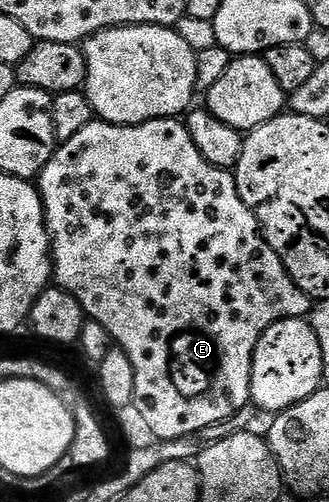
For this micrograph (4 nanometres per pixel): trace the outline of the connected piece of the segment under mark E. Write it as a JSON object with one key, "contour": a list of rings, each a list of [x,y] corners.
{"contour":[[[156,118],[150,122],[140,122],[138,126],[116,126],[113,122],[94,120],[91,124],[87,124],[87,128],[83,128],[83,132],[78,132],[76,136],[71,136],[71,140],[58,145],[49,163],[41,169],[39,189],[41,192],[41,203],[45,205],[45,226],[49,229],[53,278],[56,285],[60,289],[66,290],[71,296],[75,296],[75,300],[81,305],[81,309],[85,311],[86,315],[92,321],[103,324],[103,328],[107,328],[107,332],[113,337],[114,343],[127,352],[127,356],[131,360],[131,368],[135,368],[135,396],[133,397],[132,409],[134,411],[137,410],[136,417],[145,423],[145,428],[150,429],[157,440],[163,442],[173,441],[176,438],[185,437],[189,433],[199,432],[200,429],[227,421],[235,416],[244,405],[249,404],[251,402],[249,393],[251,392],[253,353],[263,336],[263,332],[267,332],[267,328],[271,328],[271,324],[275,324],[284,318],[305,318],[311,310],[311,299],[289,277],[289,273],[285,271],[285,265],[281,263],[279,256],[267,244],[265,237],[261,235],[261,225],[257,223],[257,217],[251,212],[251,208],[247,208],[247,204],[243,204],[243,200],[239,196],[236,177],[230,171],[223,168],[215,168],[215,164],[207,164],[207,160],[203,160],[203,152],[199,152],[199,148],[195,148],[195,140],[191,140],[184,121],[177,118]]]}

